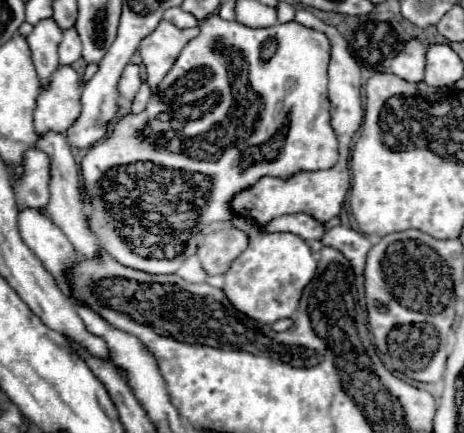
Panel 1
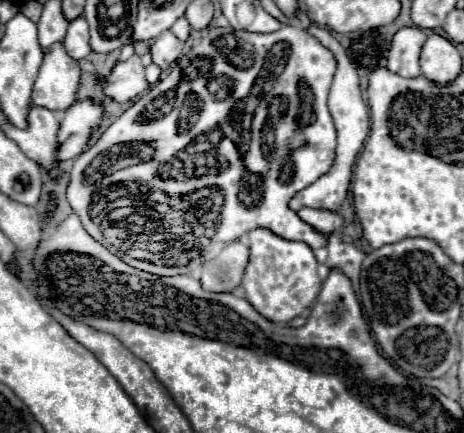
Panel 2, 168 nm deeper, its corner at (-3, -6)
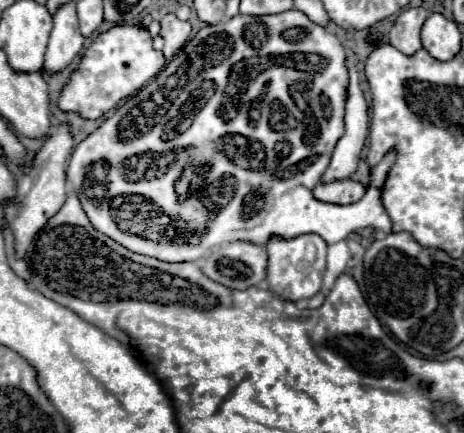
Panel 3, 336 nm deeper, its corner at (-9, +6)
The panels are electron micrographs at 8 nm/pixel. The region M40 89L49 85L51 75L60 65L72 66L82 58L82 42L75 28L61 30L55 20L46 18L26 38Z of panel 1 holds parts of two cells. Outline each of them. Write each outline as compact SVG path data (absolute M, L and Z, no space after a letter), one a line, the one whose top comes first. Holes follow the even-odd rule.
M46 18L46 20L41 20L36 24L33 32L26 38L40 89L48 87L51 75L60 66L58 48L63 39L63 32L55 20Z
M75 28L64 30L63 39L59 43L58 59L60 65L72 66L74 62L82 58L82 42Z

